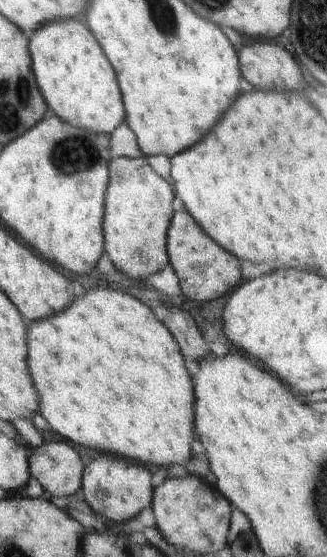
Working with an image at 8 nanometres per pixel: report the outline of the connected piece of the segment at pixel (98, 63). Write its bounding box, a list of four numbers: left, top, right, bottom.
[28,19,126,135]

